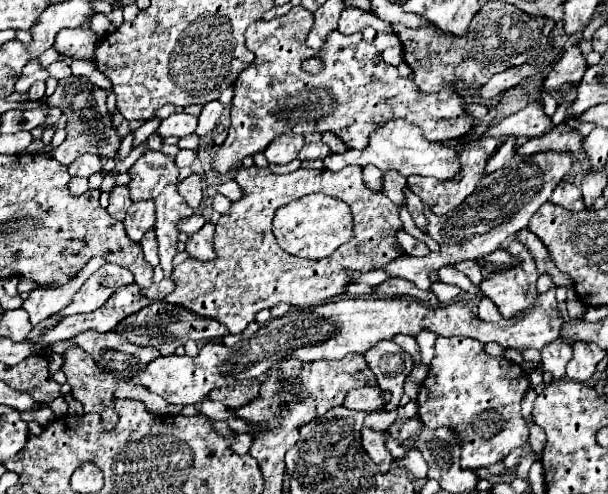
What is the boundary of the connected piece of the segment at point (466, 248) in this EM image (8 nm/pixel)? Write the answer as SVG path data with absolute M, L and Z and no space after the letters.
M543 152L543 154L533 154L533 156L521 156L521 154L515 154L503 168L499 168L497 172L485 176L475 192L463 200L461 206L457 206L453 212L449 212L447 216L431 216L429 208L425 208L427 216L431 218L429 222L429 234L439 242L441 246L441 252L430 252L429 255L424 257L414 256L402 256L397 258L393 264L387 264L383 270L391 276L399 276L399 278L405 278L409 282L413 282L415 286L423 290L430 288L429 272L439 270L441 266L447 266L447 264L459 264L463 260L477 260L481 256L487 256L491 252L495 252L499 246L503 246L503 242L509 238L509 236L515 236L519 230L527 228L531 216L551 198L555 186L563 180L563 176L571 170L571 156L569 154L559 154L559 152Z

